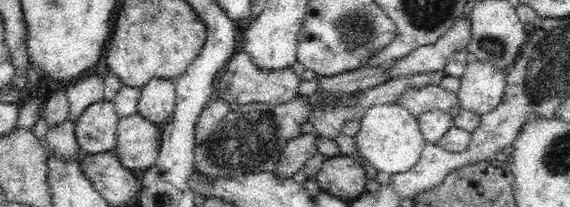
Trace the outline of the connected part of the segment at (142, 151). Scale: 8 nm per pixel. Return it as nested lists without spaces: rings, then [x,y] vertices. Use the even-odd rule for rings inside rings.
[[[136,113],[118,121],[118,133],[114,152],[120,158],[120,163],[130,170],[146,170],[150,168],[158,158],[162,128],[161,124],[150,122],[140,113]]]

